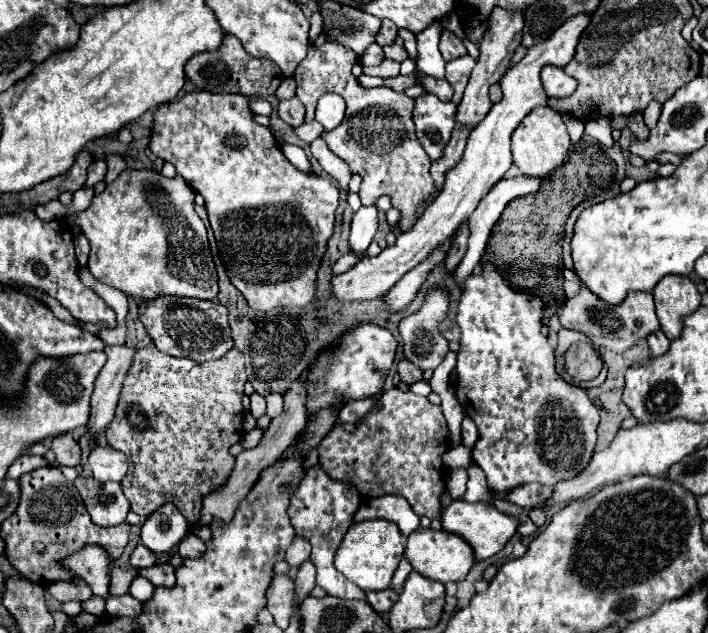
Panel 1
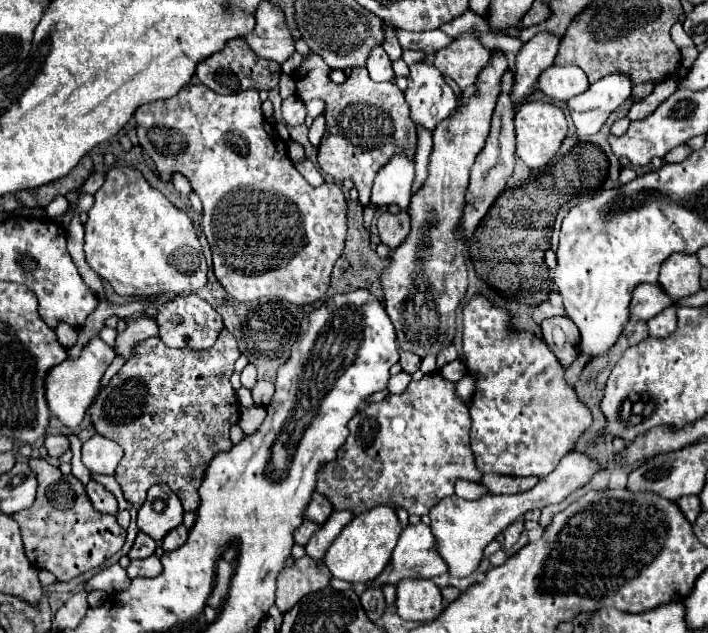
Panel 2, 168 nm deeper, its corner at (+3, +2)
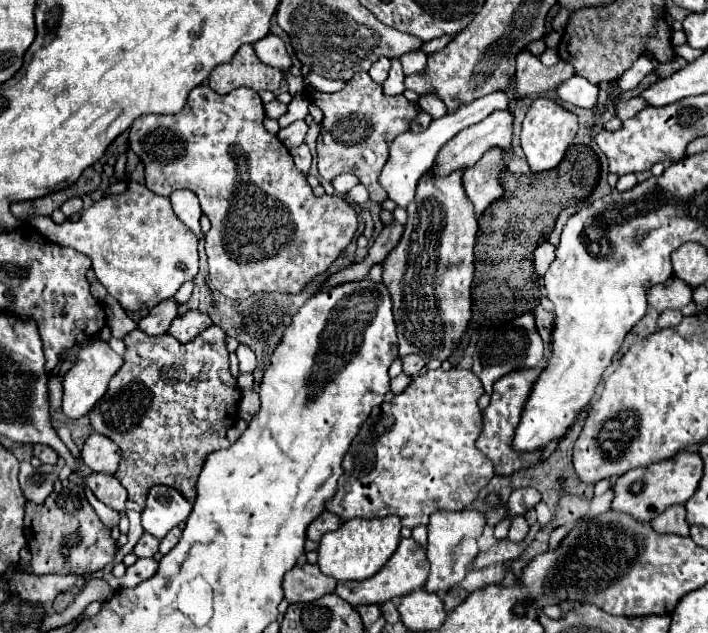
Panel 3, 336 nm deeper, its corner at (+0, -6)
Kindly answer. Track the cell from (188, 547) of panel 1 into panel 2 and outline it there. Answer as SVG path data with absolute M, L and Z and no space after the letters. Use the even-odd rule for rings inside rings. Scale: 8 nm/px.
M182 524L182 526L176 526L174 530L170 530L164 538L162 538L162 542L160 542L160 546L168 552L168 550L174 550L176 546L182 546L184 544L184 538L188 536L188 528Z

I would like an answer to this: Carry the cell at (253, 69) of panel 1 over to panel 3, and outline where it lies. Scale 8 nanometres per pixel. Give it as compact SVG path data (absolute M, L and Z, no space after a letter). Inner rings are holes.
M251 44L241 46L231 62L219 64L211 76L209 76L209 86L217 94L229 94L235 88L247 86L255 92L261 90L271 90L275 92L283 80L283 74L277 68L271 68L263 64L257 56Z

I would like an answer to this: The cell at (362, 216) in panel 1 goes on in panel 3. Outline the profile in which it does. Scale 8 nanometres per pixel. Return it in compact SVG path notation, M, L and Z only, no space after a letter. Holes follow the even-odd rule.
M493 92L493 94L487 94L483 98L477 98L475 102L469 102L469 104L463 104L459 106L459 110L455 110L453 114L447 114L439 120L433 120L431 126L419 134L413 134L413 132L405 132L401 136L397 136L389 148L389 160L387 164L383 166L381 170L381 176L379 176L379 184L383 186L383 190L387 192L387 196L399 206L399 208L405 208L413 202L415 198L415 186L419 182L419 178L433 166L435 162L435 154L439 154L439 150L443 148L443 144L447 140L451 140L455 134L459 134L461 130L465 130L467 126L473 126L481 120L485 120L491 112L495 110L505 110L507 108L507 94L503 92Z

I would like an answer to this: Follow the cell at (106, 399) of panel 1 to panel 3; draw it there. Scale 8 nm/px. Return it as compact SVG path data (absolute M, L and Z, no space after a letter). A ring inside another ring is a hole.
M167 298L163 302L159 302L155 308L151 308L149 314L137 322L137 328L151 336L165 334L171 326L171 320L177 316L177 308L179 308L179 304L173 298Z

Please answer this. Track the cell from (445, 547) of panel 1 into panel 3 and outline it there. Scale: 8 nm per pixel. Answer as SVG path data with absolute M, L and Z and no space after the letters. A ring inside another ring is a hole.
M403 538L399 542L399 548L395 554L389 558L389 562L379 570L373 578L367 578L363 582L337 582L335 592L347 600L351 606L361 606L361 604L383 604L395 596L403 596L407 592L423 588L423 582L427 582L427 554L425 548L415 542L413 538Z

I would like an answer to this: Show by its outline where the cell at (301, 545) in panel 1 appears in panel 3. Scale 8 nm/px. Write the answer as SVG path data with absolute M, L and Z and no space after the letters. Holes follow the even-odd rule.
M325 510L321 516L317 516L317 518L309 524L309 528L307 528L307 538L313 540L313 542L319 542L323 534L327 534L327 532L331 532L331 530L337 530L337 528L341 526L341 522L343 522L343 520L341 520L339 516L335 516L335 514L331 514L331 512Z

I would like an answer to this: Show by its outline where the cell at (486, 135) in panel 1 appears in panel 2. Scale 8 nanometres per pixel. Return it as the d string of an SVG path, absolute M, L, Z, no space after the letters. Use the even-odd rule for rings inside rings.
M540 32L530 42L524 44L520 54L516 56L516 66L514 66L516 82L514 82L512 100L516 104L524 104L530 98L530 94L536 90L540 72L544 72L554 64L558 44L560 38L550 32Z

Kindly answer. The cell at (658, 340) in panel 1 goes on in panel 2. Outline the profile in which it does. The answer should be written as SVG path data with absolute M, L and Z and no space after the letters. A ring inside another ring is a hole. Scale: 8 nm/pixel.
M668 306L652 320L648 320L648 330L652 336L658 336L658 338L672 334L672 330L676 330L676 306Z

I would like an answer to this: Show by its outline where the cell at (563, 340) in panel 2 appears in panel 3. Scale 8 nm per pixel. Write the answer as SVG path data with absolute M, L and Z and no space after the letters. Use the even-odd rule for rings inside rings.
M537 306L533 312L535 312L537 330L539 330L543 342L545 342L545 344L551 344L551 330L553 330L553 322L555 322L555 320L553 320L553 314L545 312L543 306Z

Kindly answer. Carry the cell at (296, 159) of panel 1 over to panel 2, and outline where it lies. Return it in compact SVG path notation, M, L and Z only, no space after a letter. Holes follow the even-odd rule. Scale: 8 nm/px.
M304 160L304 162L296 164L296 170L298 170L298 172L300 172L312 186L320 186L320 184L324 184L324 176L318 172L318 168L316 168L312 162Z

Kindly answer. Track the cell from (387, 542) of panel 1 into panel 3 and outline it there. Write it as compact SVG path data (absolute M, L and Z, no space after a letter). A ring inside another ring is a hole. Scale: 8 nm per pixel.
M385 516L385 518L373 518L373 520L363 520L363 518L353 518L343 522L335 532L327 532L321 542L319 542L319 568L323 574L333 576L335 580L343 582L357 582L375 576L379 572L389 556L397 550L397 544L401 540L401 522L395 516Z

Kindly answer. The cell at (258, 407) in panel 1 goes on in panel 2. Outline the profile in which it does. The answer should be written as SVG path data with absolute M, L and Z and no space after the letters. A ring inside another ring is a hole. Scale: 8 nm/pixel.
M252 362L240 372L240 380L246 388L250 388L250 390L254 388L254 384L256 384L256 366L252 366Z

